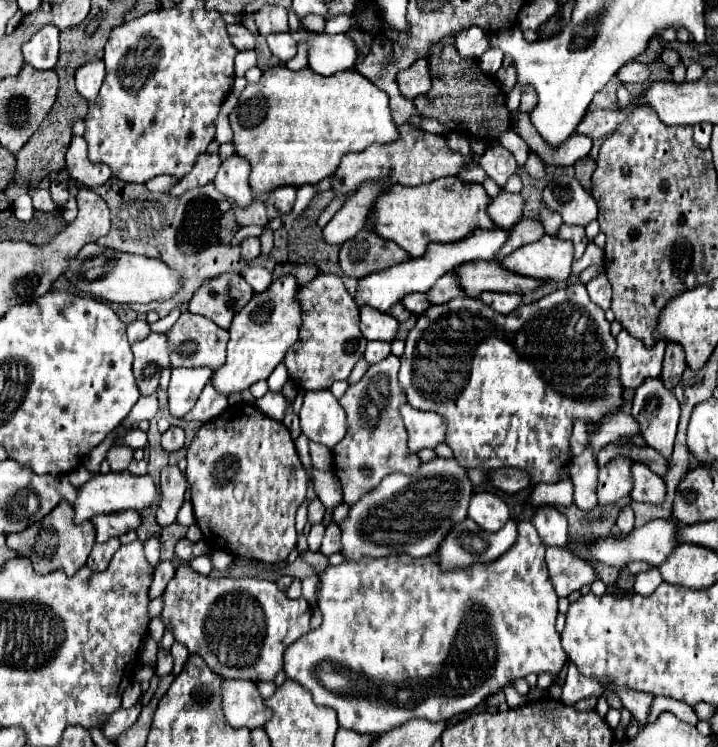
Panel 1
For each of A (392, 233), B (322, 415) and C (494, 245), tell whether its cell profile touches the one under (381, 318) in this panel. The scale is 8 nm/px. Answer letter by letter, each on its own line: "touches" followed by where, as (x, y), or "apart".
A: apart
B: apart
C: touches (373, 307)

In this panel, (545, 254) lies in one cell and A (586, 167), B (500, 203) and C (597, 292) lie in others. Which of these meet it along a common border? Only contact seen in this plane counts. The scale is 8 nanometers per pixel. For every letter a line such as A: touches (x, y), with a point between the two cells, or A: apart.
A: apart
B: apart
C: apart

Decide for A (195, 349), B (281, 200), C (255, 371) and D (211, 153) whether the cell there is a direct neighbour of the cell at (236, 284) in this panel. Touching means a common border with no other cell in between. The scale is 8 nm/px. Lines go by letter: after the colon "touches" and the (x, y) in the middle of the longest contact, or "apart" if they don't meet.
A: touches (208, 318)
B: apart
C: touches (240, 309)
D: apart

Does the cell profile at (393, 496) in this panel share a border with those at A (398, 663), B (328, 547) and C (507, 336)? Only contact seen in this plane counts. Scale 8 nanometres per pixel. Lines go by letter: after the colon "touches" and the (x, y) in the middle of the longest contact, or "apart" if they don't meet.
A: touches (390, 555)
B: touches (340, 538)
C: touches (459, 463)

